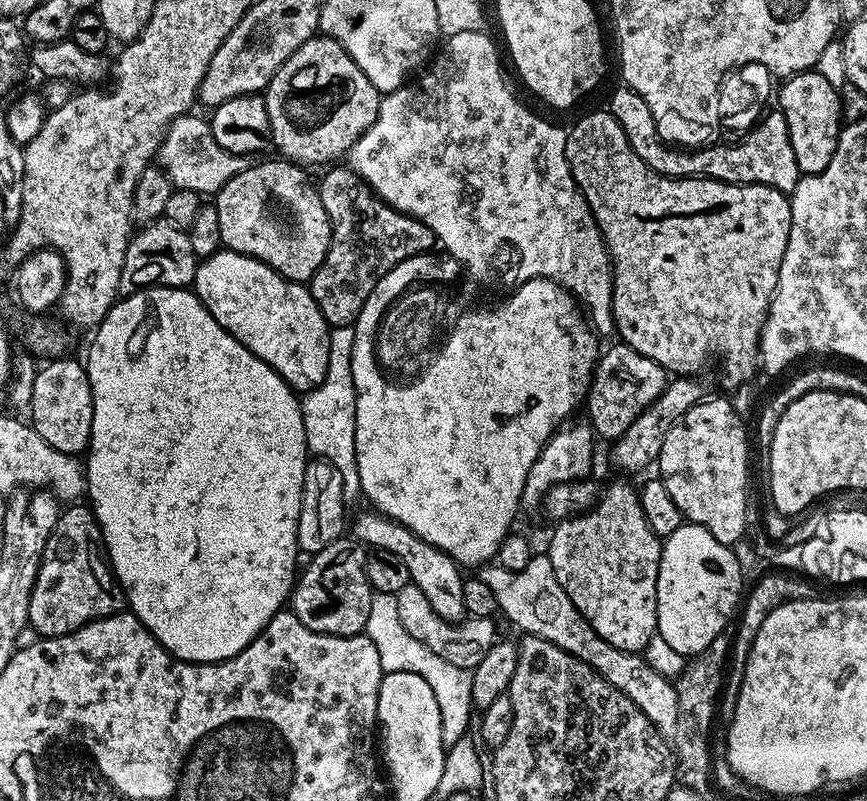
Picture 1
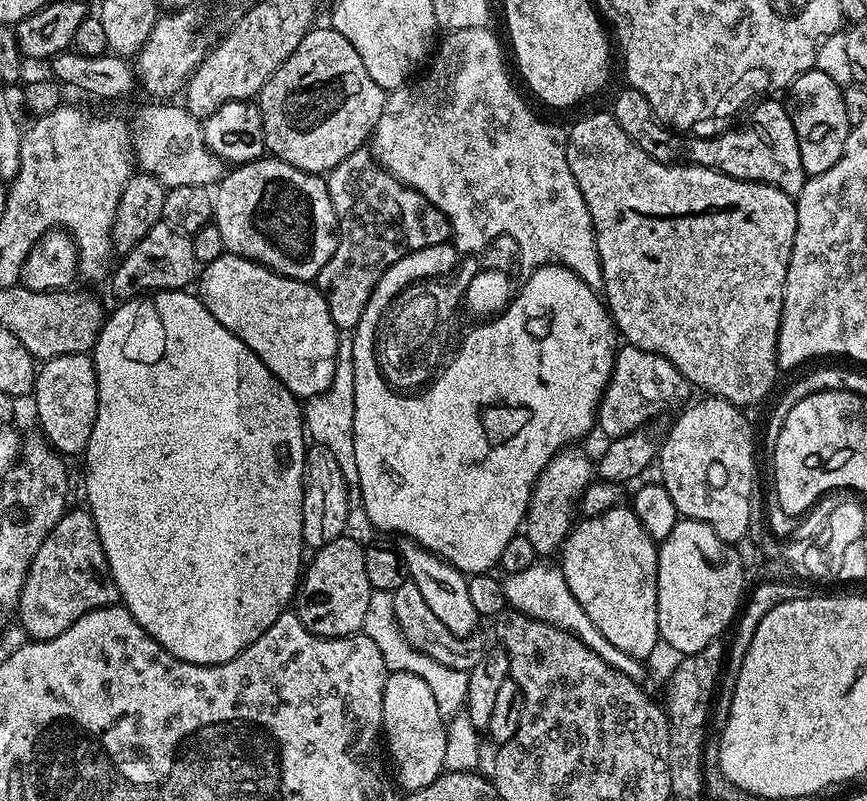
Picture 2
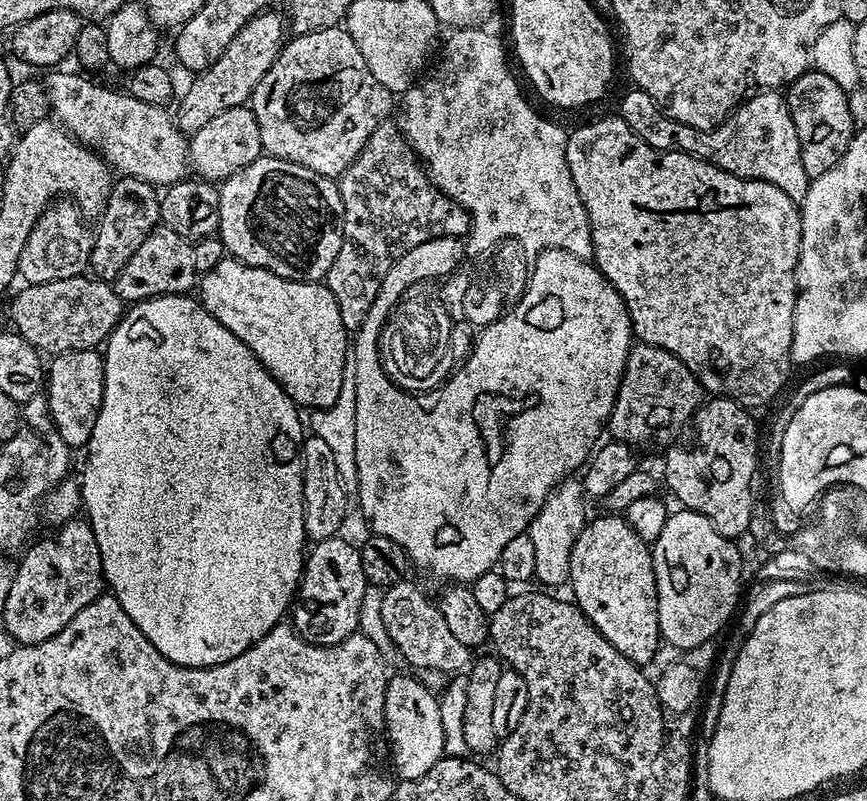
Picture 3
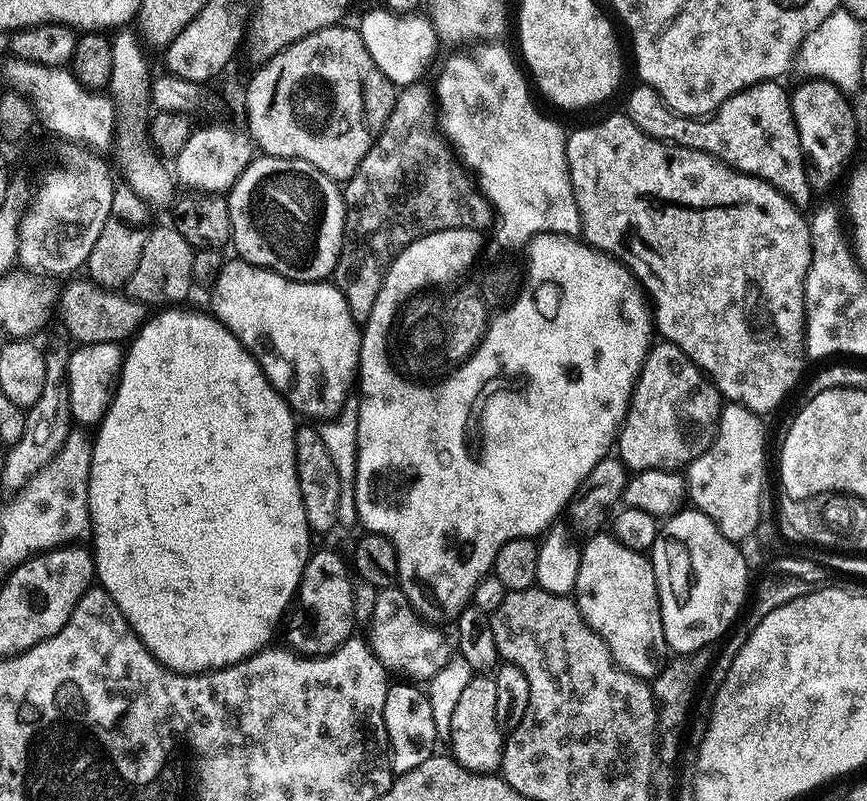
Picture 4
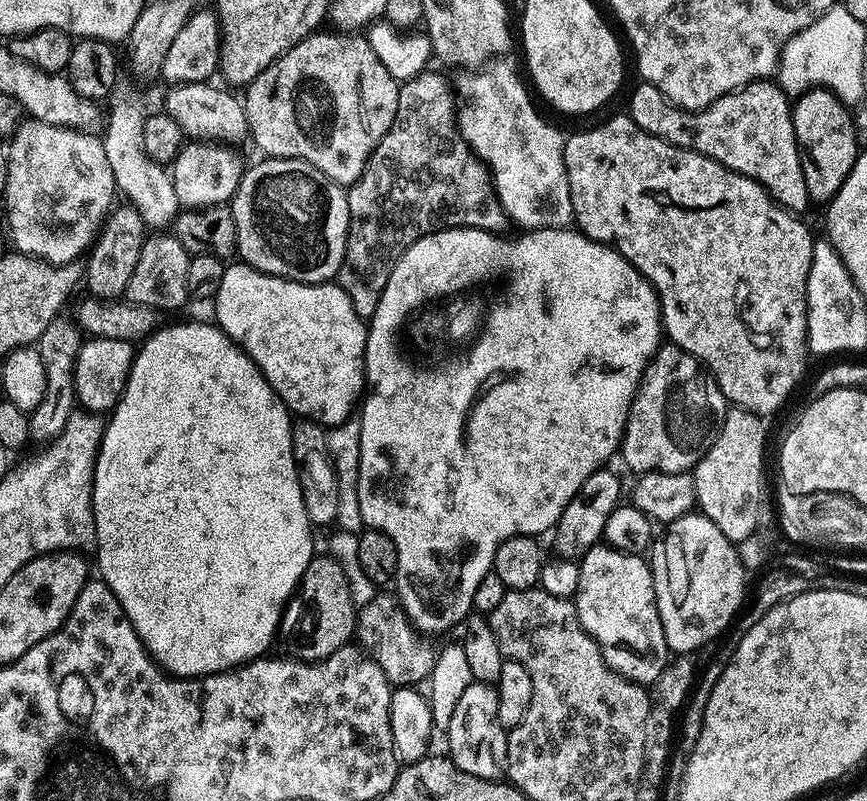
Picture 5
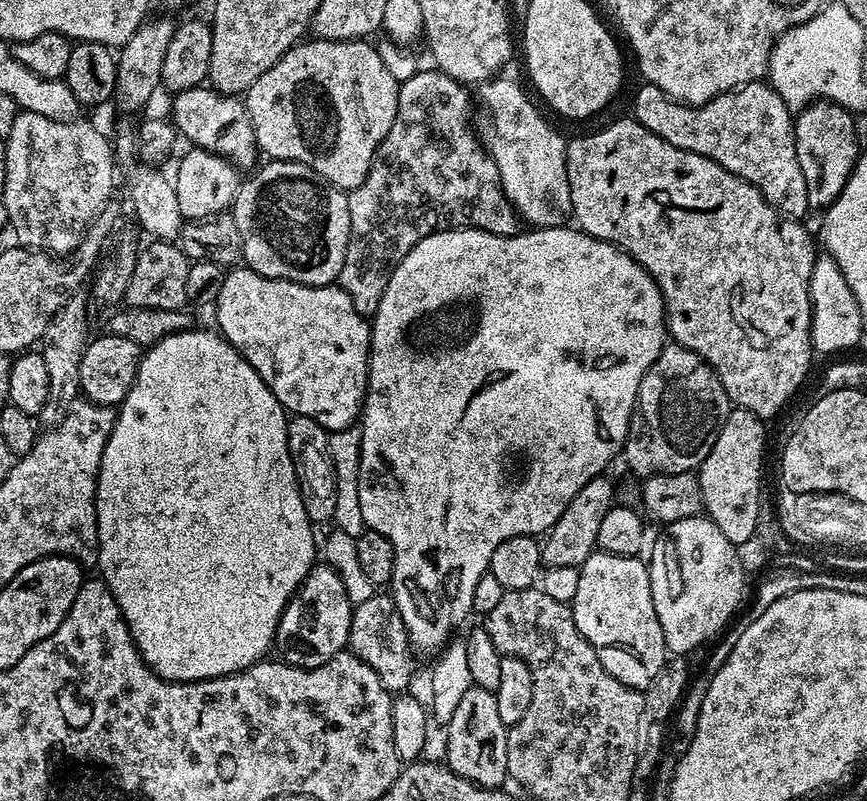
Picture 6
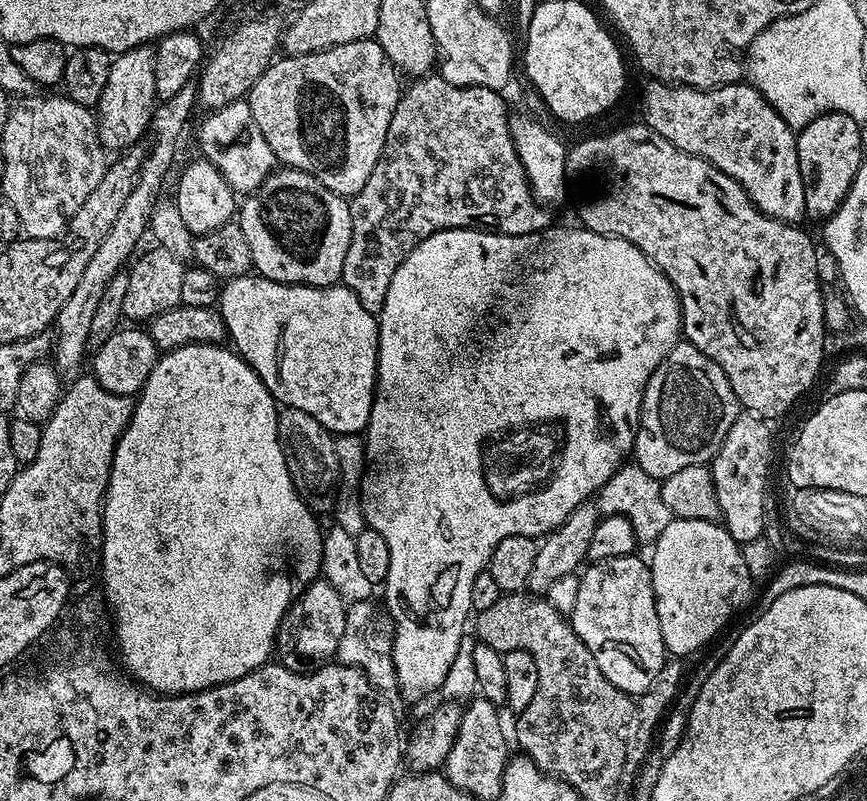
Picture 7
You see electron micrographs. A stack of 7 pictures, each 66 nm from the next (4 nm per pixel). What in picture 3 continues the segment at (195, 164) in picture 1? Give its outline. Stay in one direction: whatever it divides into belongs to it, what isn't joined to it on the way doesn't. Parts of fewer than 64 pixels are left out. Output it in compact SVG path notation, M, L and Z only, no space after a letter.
M64 70L47 73L46 87L52 107L51 115L65 132L71 132L80 143L99 152L105 164L120 176L133 176L153 186L167 186L189 175L189 137L181 132L169 113L168 116L164 113L161 105L142 102L124 90L115 92L104 84L95 84L92 81L95 79L79 71L60 71Z

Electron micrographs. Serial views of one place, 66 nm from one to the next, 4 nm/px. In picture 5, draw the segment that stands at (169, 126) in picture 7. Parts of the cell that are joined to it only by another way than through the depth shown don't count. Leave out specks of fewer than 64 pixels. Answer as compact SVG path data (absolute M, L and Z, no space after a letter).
M64 319L52 320L38 341L42 366L46 366L46 394L42 394L42 402L38 402L38 406L28 417L29 434L33 441L51 442L60 436L78 404L76 399L76 359L80 353L82 332L73 319Z

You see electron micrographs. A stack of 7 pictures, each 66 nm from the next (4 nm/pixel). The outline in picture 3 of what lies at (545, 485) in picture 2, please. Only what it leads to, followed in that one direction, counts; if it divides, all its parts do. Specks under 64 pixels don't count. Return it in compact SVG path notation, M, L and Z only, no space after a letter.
M579 479L563 480L546 498L538 514L528 523L526 535L534 545L535 579L544 584L560 584L568 580L570 570L570 554L574 550L574 542L578 542L578 534L582 534L586 523L584 516L584 500L586 493Z

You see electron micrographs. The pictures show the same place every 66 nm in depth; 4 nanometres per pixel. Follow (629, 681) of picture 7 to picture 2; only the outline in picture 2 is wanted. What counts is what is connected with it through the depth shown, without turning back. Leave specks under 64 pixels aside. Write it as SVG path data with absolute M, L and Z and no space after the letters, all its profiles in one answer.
M617 506L597 516L581 519L581 521L581 524L579 521L568 533L567 538L564 539L564 546L558 553L558 567L566 578L566 586L570 586L570 594L574 594L574 598L578 598L578 606L582 606L582 610L586 610L590 622L594 622L594 626L598 626L598 630L602 630L606 642L618 646L618 650L630 654L636 660L647 661L647 656L655 650L656 644L661 643L660 631L658 630L658 594L656 593L656 563L660 557L657 541L651 540L646 534L646 530L642 530L642 524L638 522L638 518L628 506Z

